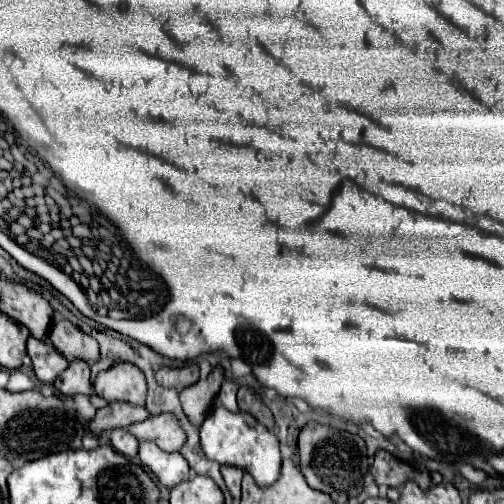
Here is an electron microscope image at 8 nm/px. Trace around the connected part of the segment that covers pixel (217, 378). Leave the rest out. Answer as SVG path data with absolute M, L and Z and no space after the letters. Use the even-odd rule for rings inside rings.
M214 366L212 372L208 374L208 378L198 380L192 386L186 386L180 392L180 402L184 408L184 414L188 416L188 420L196 426L200 426L204 422L204 416L208 414L216 392L220 390L220 384L224 380L224 370L222 366Z

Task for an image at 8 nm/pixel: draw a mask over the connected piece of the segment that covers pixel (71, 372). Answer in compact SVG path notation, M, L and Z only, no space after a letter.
M72 360L68 368L54 380L54 388L60 390L64 396L74 396L74 394L92 394L92 384L90 384L90 368L84 360Z

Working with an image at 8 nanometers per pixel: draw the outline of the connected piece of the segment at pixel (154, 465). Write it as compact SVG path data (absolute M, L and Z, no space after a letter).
M142 440L138 448L138 458L142 460L142 466L158 476L158 480L168 488L190 478L190 468L184 456L180 452L164 452L156 446L156 442Z

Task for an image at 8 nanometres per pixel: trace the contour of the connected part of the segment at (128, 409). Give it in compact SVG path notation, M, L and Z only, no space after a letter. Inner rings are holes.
M110 402L96 412L94 420L90 422L90 430L94 434L100 434L112 428L126 428L146 418L148 418L148 410L144 406L132 406L128 402Z

